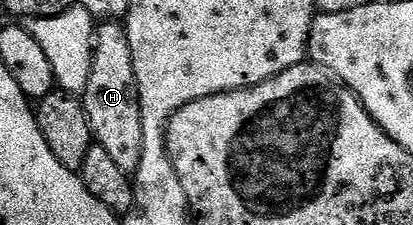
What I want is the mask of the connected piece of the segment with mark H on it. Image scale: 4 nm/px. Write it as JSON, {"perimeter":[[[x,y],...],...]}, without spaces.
{"perimeter":[[[107,20],[98,27],[93,68],[81,101],[91,125],[94,145],[105,148],[121,172],[128,176],[136,174],[141,164],[141,108],[133,72],[133,52],[129,52],[127,31],[118,21]]]}

